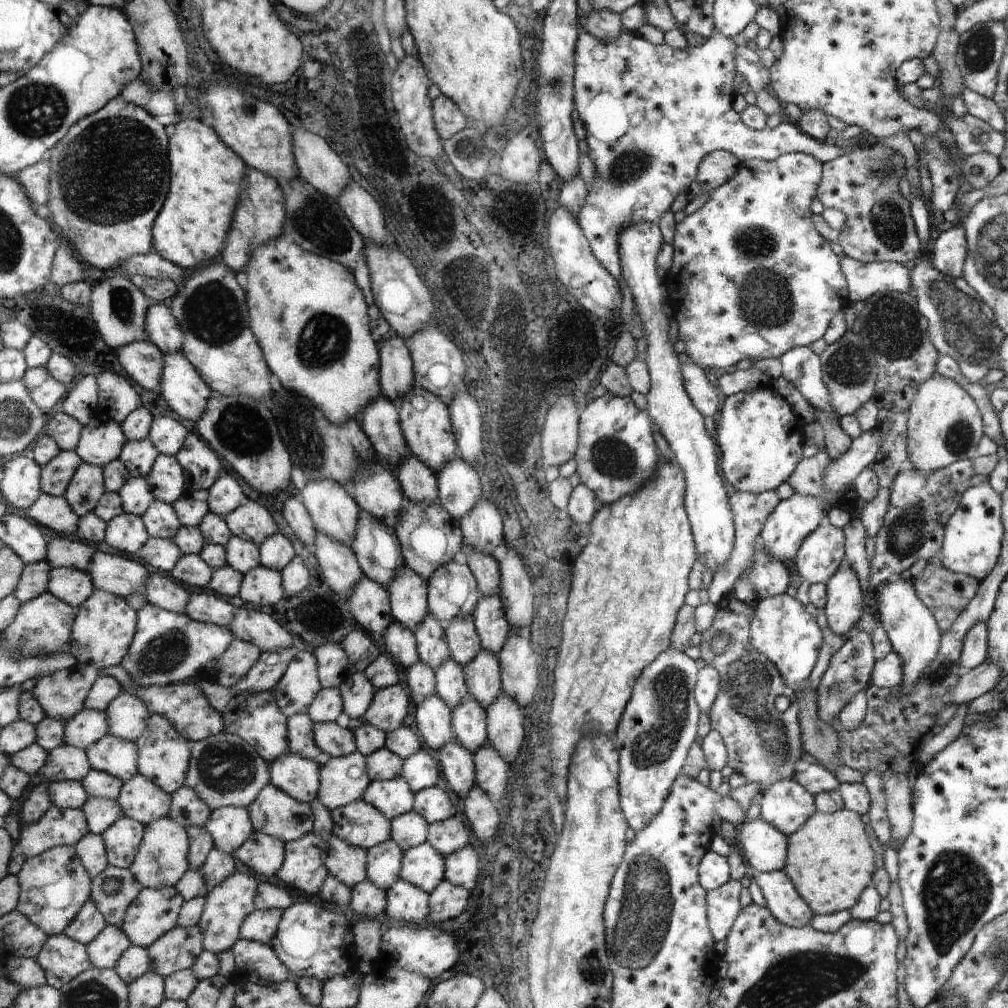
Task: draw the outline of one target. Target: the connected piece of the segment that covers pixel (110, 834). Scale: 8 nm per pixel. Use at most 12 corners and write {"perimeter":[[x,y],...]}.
{"perimeter":[[128,815],[103,835],[111,866],[131,869],[147,825]]}

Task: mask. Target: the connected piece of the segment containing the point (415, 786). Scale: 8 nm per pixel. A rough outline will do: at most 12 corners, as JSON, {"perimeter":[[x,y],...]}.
{"perimeter":[[426,750],[404,759],[401,777],[415,794],[440,778],[438,762]]}

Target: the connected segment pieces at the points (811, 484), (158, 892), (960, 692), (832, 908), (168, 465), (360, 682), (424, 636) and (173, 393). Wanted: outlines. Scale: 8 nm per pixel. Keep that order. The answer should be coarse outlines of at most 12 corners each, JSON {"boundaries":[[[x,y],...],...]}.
{"boundaries":[[[822,446],[802,459],[787,480],[802,496],[822,494],[830,461]],[[177,886],[144,887],[123,929],[150,949],[177,928],[187,900]],[[989,659],[965,670],[952,694],[954,704],[971,703],[1000,679]],[[816,812],[783,872],[815,915],[850,910],[874,852],[856,812]],[[158,457],[148,479],[173,505],[191,484],[178,457]],[[349,671],[339,688],[343,711],[364,716],[376,696],[363,672]],[[429,614],[413,633],[436,672],[450,658],[445,627]],[[185,352],[167,354],[162,394],[198,422],[216,394]]]}

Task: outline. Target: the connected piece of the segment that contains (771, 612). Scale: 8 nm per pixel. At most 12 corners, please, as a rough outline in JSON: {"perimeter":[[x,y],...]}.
{"perimeter":[[788,594],[760,599],[750,637],[790,688],[810,676],[822,630]]}

